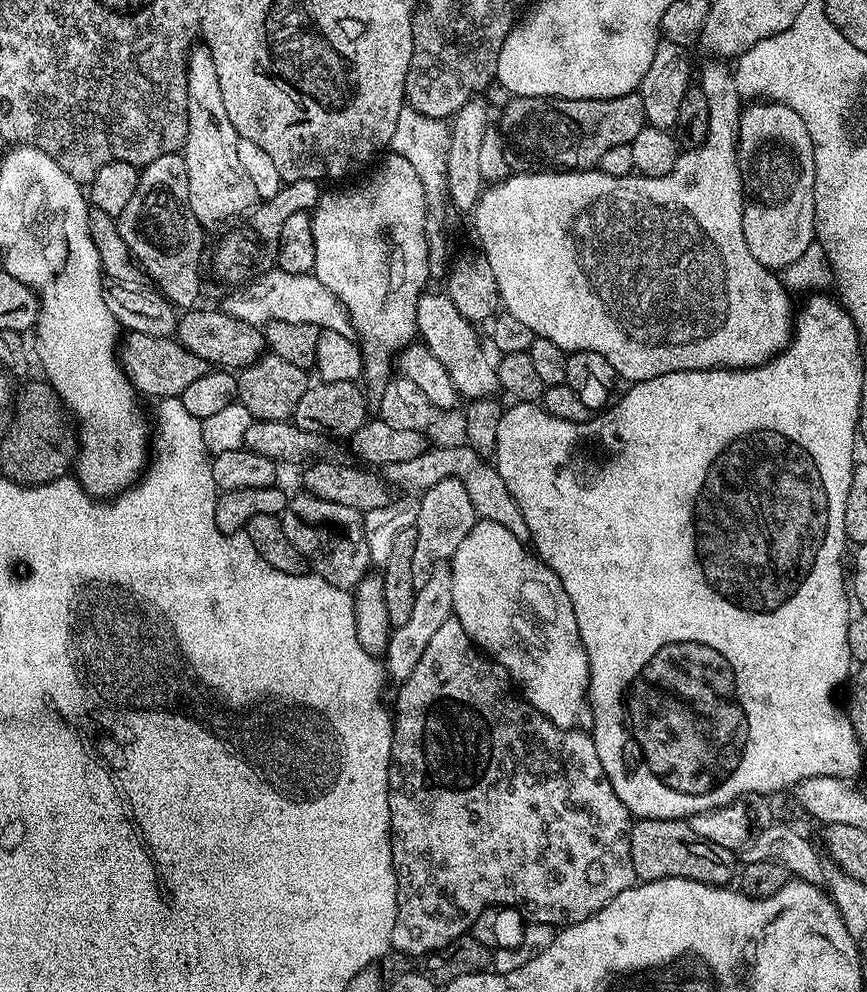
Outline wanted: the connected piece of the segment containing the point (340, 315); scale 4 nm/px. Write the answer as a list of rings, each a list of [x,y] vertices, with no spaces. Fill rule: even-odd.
[[[279,270],[264,272],[247,284],[229,291],[227,295],[222,310],[244,322],[259,326],[268,324],[271,320],[306,322],[310,326],[318,326],[322,330],[329,328],[347,336],[352,336],[354,332],[352,320],[348,317],[348,311],[344,309],[344,303],[334,294],[330,294],[330,290],[326,290],[326,286],[318,282],[315,274],[290,274]]]

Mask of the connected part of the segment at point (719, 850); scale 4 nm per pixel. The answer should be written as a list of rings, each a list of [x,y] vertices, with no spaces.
[[[637,819],[630,830],[630,862],[634,862],[634,874],[640,882],[686,878],[723,888],[733,883],[738,872],[737,853],[726,850],[726,846],[714,846],[714,842],[706,842],[706,838],[698,838],[698,834],[690,830],[687,819]]]

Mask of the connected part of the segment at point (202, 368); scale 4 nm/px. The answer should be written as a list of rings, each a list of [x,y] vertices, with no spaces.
[[[128,332],[123,337],[119,351],[122,367],[133,387],[139,393],[155,398],[180,396],[186,386],[192,385],[198,378],[210,371],[207,361],[191,352],[184,344],[172,336],[155,336],[141,332]]]

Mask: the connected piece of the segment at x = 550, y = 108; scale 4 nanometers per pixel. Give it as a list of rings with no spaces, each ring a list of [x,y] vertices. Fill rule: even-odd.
[[[639,91],[601,100],[512,96],[499,114],[498,131],[504,143],[506,162],[516,174],[595,169],[606,150],[631,145],[646,127],[646,110]]]

